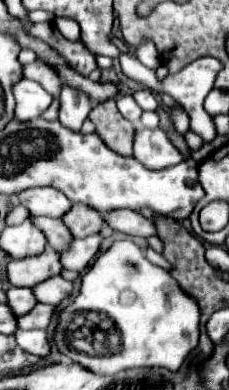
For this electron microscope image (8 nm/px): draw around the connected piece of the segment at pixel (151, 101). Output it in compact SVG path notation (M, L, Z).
M138 89L132 93L132 97L136 99L136 103L144 109L144 111L156 111L158 109L158 101L154 97L154 91L150 89Z

